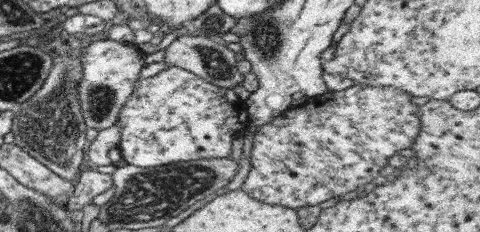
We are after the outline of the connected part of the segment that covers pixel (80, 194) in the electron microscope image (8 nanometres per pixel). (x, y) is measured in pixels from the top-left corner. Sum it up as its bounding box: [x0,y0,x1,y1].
[65,168,113,211]

